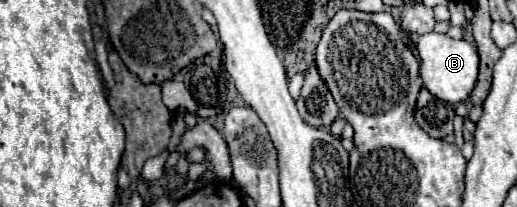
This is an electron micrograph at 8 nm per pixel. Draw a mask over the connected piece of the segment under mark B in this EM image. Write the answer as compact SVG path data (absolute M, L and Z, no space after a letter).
M428 32L418 36L416 50L420 56L420 78L428 92L442 102L458 104L464 102L476 86L478 74L478 54L476 48L466 40L452 40L446 34Z

